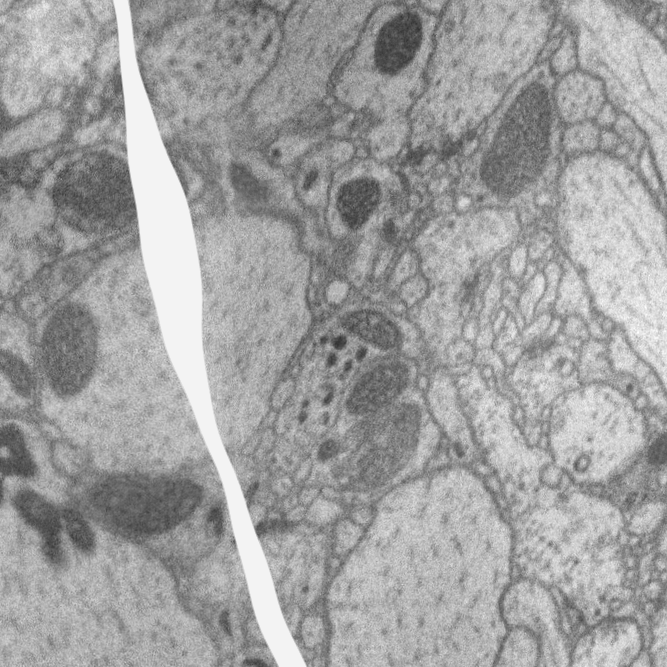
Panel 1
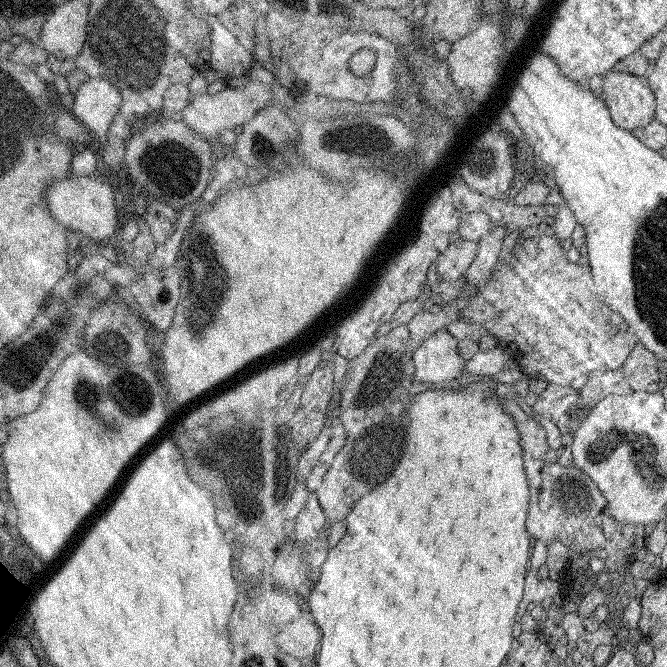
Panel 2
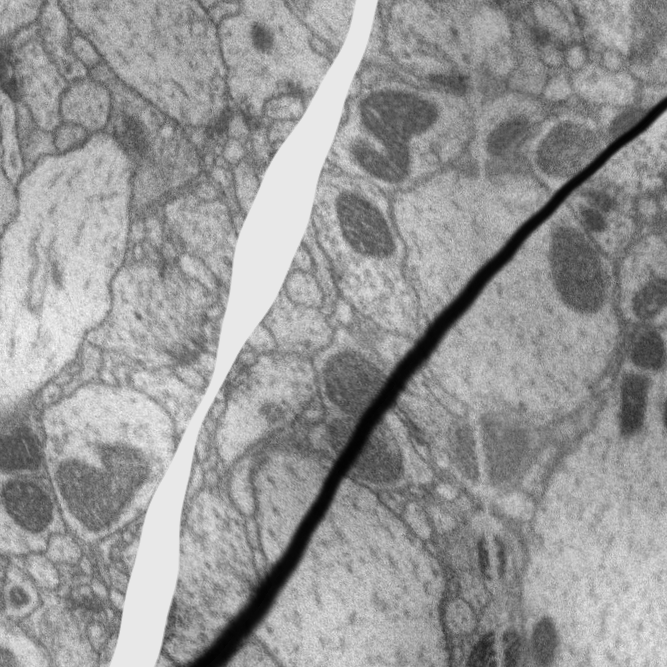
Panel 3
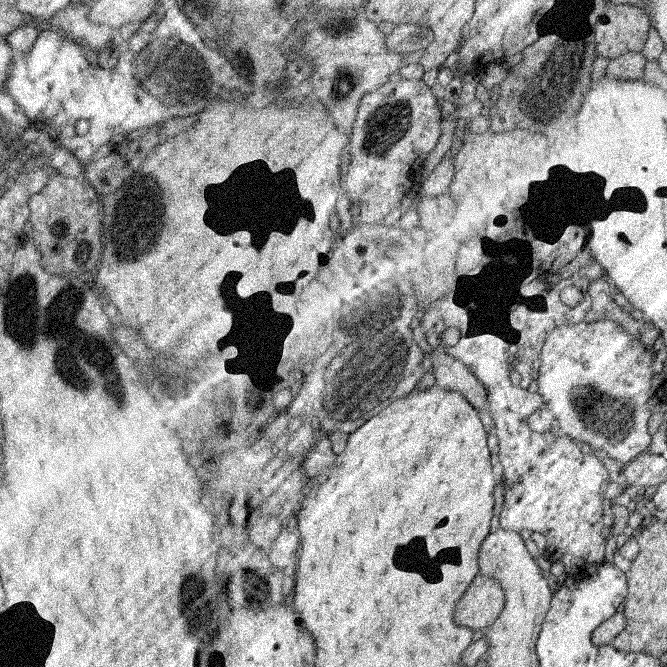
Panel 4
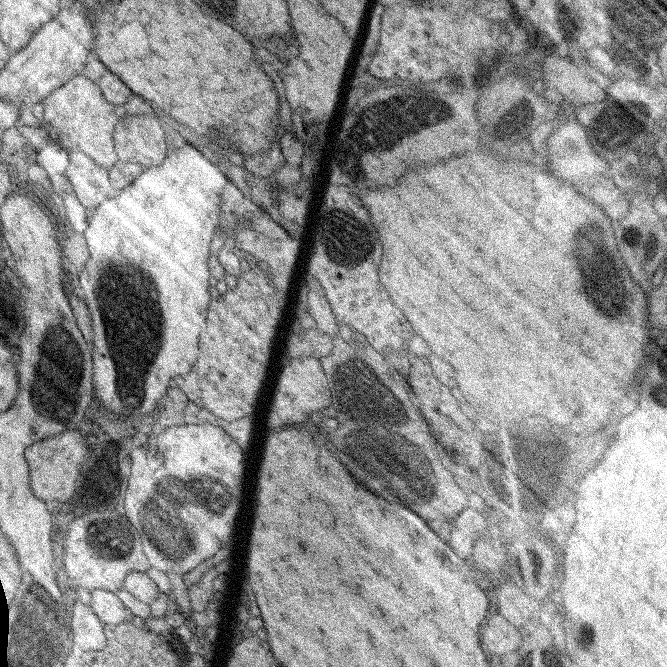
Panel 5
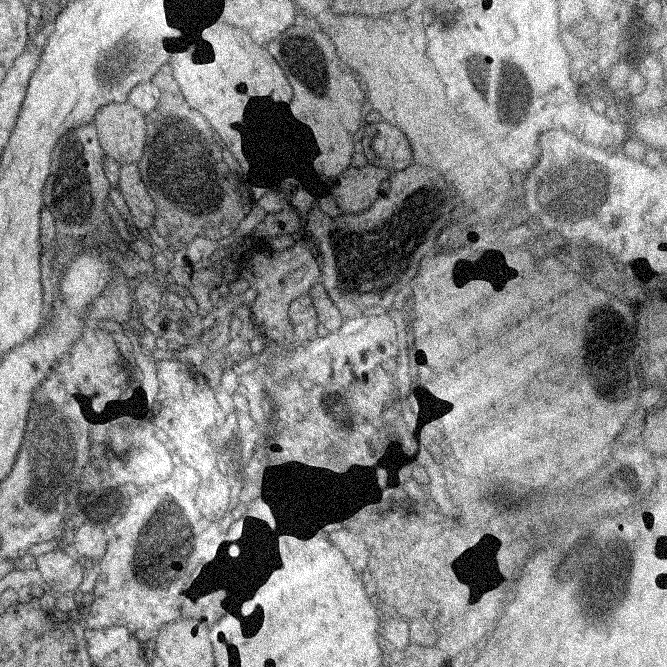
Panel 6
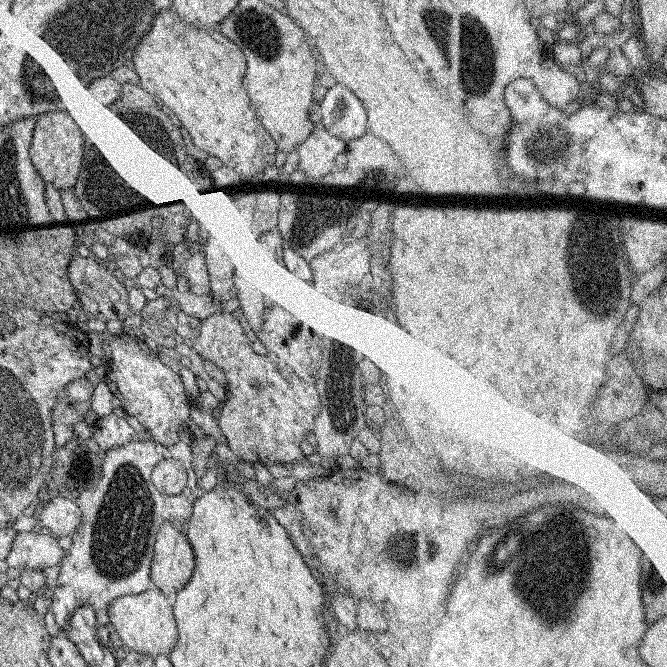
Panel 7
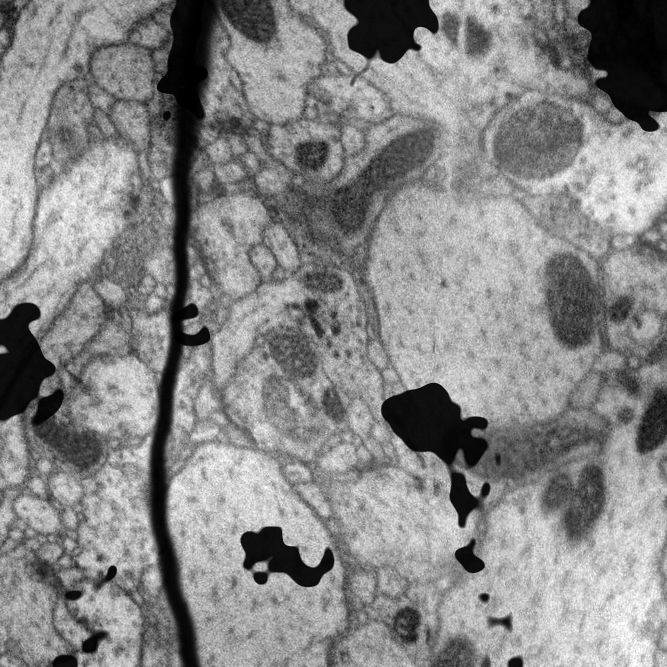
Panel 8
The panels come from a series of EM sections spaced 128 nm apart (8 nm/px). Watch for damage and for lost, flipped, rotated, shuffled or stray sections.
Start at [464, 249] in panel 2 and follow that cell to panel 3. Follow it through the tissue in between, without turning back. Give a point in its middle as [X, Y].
[302, 287]

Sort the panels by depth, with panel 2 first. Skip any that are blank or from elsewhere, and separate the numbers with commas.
2, 5, 3, 4, 1, 8, 6, 7

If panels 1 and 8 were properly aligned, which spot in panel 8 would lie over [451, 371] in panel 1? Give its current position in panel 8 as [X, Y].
[226, 338]

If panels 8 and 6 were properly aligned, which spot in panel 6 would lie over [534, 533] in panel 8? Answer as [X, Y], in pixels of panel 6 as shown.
[572, 580]

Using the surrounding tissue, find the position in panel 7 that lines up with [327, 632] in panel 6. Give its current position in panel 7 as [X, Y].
[288, 615]

